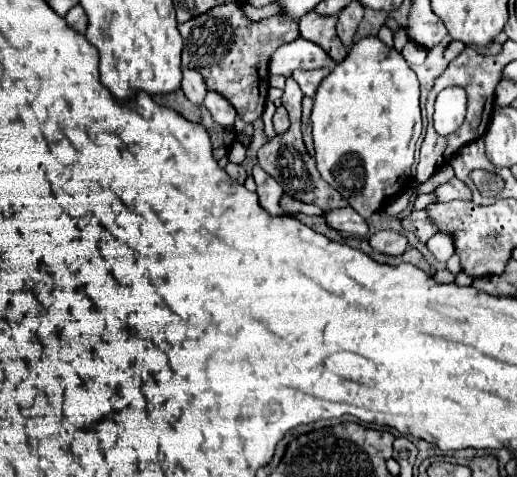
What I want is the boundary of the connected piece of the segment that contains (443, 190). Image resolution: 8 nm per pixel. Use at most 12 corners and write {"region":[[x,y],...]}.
{"region":[[457,177],[433,191],[437,203],[471,201],[471,191]]}

